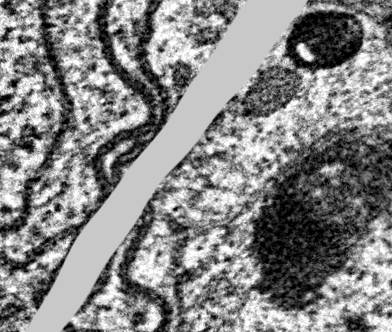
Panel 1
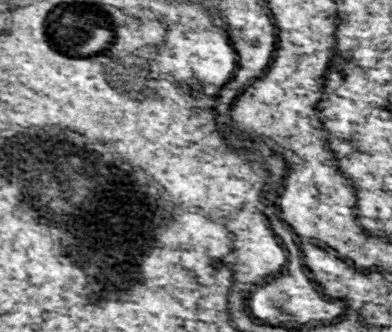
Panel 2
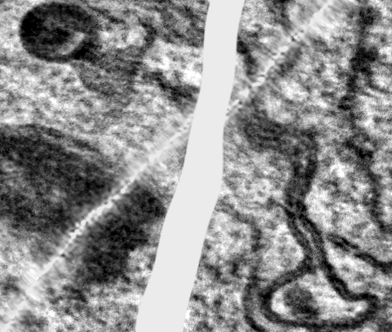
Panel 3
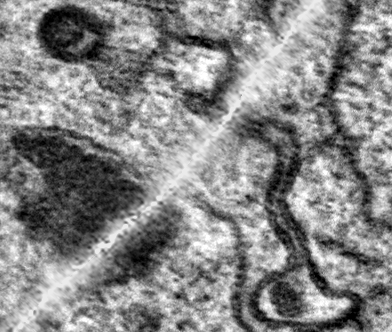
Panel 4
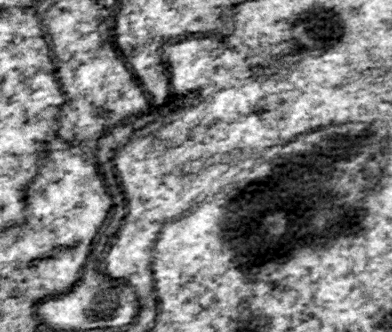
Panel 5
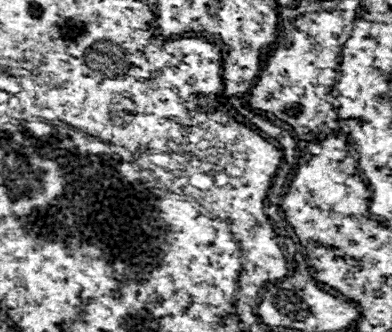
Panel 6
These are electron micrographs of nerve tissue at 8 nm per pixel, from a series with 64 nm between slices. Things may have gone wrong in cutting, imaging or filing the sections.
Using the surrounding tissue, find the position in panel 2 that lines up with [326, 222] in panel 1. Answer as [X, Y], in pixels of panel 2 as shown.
[79, 212]

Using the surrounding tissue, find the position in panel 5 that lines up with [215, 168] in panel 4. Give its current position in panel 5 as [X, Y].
[178, 174]

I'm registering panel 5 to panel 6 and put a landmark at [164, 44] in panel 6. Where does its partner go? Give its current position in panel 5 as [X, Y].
[227, 44]

